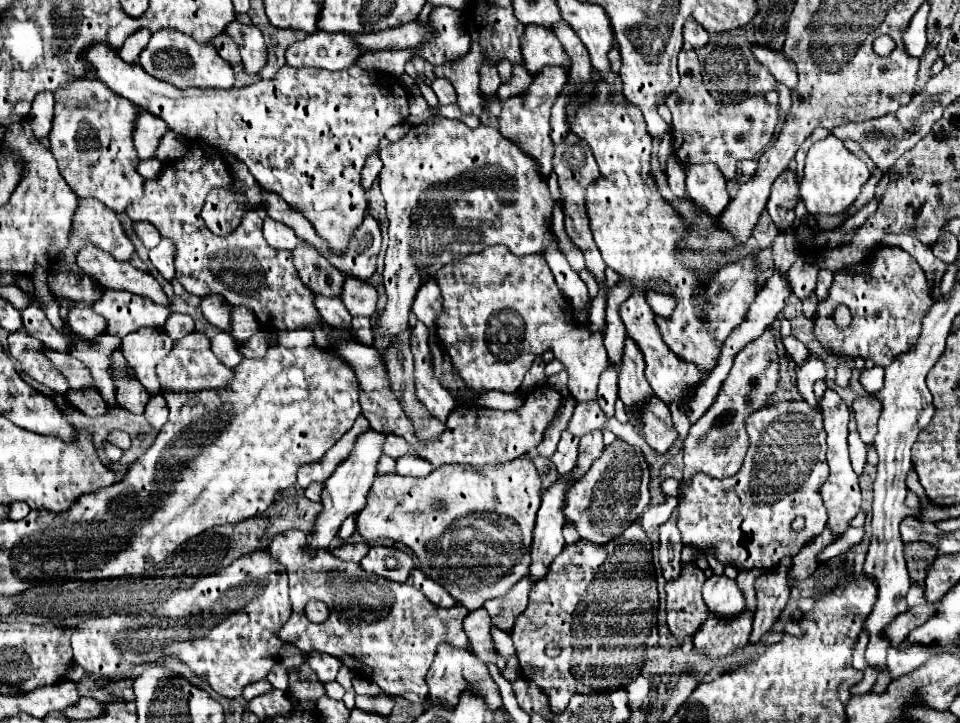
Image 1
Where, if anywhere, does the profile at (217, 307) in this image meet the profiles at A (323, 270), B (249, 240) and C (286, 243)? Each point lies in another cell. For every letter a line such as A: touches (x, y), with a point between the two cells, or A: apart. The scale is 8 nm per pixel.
A: apart
B: touches (222, 297)
C: apart

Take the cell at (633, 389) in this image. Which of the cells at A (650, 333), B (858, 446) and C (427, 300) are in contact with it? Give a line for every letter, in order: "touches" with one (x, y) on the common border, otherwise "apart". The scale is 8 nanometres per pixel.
A: touches (644, 363)
B: apart
C: apart

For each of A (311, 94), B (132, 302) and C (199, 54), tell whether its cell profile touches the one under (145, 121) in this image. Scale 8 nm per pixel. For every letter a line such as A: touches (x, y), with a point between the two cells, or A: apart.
A: touches (155, 115)
B: apart
C: apart

